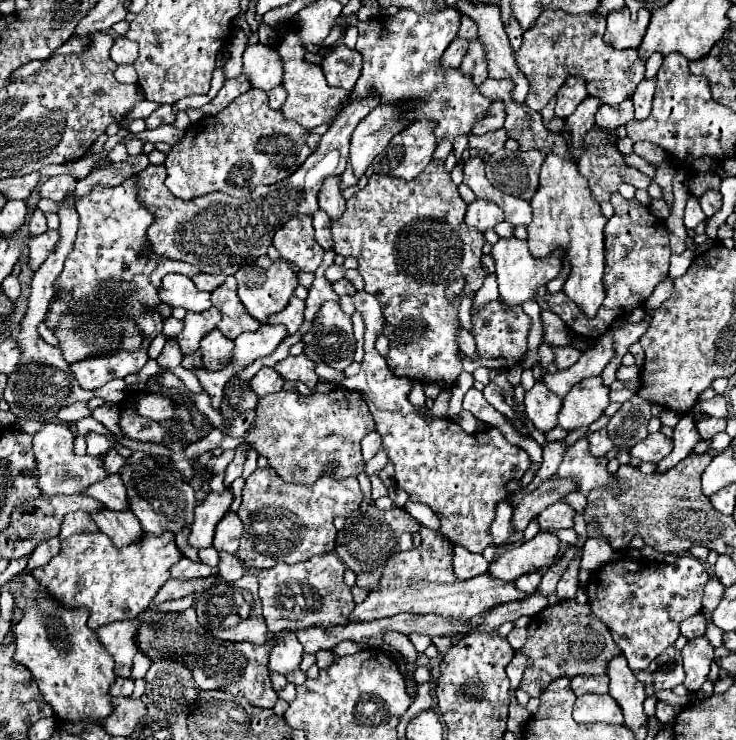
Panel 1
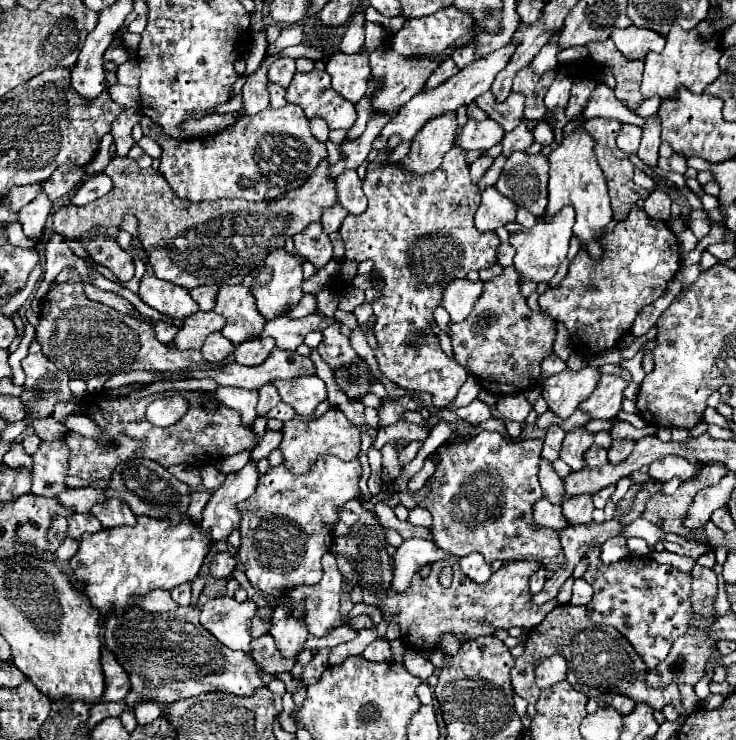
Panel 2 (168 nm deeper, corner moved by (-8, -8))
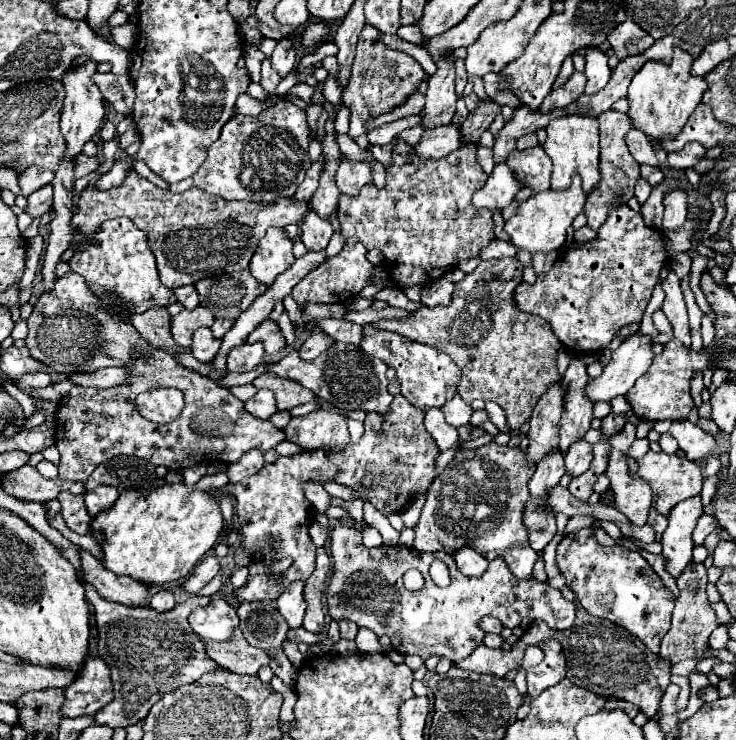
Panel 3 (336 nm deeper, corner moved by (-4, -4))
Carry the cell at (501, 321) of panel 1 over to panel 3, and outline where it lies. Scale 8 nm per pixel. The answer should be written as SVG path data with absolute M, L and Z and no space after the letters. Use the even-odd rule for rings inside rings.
M516 257L480 261L476 271L456 283L448 307L420 307L406 321L390 319L374 325L450 355L462 369L458 395L466 403L474 399L496 401L506 411L508 425L516 431L530 419L546 385L560 379L556 371L556 353L562 347L546 319L518 309L514 291L521 280L522 263Z

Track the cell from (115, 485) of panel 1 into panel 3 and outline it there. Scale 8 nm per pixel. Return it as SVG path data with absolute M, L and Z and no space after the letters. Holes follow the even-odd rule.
M24 465L12 473L8 473L2 481L4 491L14 495L16 499L22 501L40 501L48 503L56 499L62 491L70 491L72 495L86 495L84 483L74 483L74 481L62 481L62 479L44 479L36 467Z

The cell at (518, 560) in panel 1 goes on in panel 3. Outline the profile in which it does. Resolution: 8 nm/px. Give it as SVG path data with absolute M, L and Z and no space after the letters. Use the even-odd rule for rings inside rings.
M344 523L332 527L330 539L330 551L334 557L334 573L326 589L330 617L334 621L354 621L360 627L368 627L378 637L388 635L392 647L402 655L420 655L424 661L430 655L446 655L452 661L462 661L482 645L486 631L480 629L480 621L486 615L500 619L500 623L510 629L520 625L524 617L542 619L552 629L568 629L574 623L576 607L566 601L559 590L536 579L518 581L502 557L494 559L486 573L474 579L460 573L450 553L424 553L402 545L368 549L362 543L360 531ZM434 559L444 561L450 569L452 583L446 589L434 585L428 575L430 561ZM412 567L420 569L426 577L420 591L406 591L402 585L402 575Z

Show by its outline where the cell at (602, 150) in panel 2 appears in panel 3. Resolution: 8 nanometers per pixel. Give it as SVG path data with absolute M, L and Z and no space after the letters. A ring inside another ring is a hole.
M608 109L608 111L600 113L596 119L600 123L600 175L602 175L602 179L598 183L598 189L594 189L594 193L588 195L588 201L584 205L584 213L588 217L588 227L592 227L594 231L598 231L604 225L604 221L612 209L628 203L634 197L634 183L640 177L640 165L638 165L638 161L634 161L634 157L630 157L626 143L624 143L624 135L632 127L630 117L626 113Z

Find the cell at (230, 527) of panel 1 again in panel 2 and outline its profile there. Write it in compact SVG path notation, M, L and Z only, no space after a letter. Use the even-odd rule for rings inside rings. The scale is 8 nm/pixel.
M216 553L212 563L210 563L210 575L214 579L222 579L222 577L228 577L232 573L236 565L236 559L230 555L230 553Z

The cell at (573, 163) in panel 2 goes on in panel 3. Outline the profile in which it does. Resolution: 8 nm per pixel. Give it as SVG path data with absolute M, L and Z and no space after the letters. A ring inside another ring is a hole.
M566 115L562 119L550 121L546 127L548 139L544 143L546 155L552 159L552 189L564 191L572 183L572 175L580 175L584 193L592 193L600 183L600 167L598 167L598 121L594 117L582 115Z

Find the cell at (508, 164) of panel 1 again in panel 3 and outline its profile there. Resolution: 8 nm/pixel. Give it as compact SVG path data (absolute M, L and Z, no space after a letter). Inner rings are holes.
M540 145L524 151L512 151L506 159L506 165L514 171L514 177L522 181L524 187L532 189L532 193L550 189L552 161L546 157Z

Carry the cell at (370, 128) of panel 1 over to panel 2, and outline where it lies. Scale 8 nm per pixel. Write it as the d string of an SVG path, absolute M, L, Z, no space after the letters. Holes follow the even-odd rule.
M512 39L512 41L510 41L508 45L504 45L502 49L494 51L494 53L488 53L486 57L482 57L482 59L470 63L468 67L464 67L460 73L456 73L454 77L450 77L448 81L444 81L440 87L436 87L436 89L432 89L432 91L422 91L422 93L414 95L414 97L398 111L398 115L388 121L388 125L382 129L382 135L384 135L384 137L390 137L390 135L398 133L398 135L402 135L404 141L412 141L414 135L418 133L418 129L422 129L422 125L424 125L428 119L438 117L438 115L442 115L442 113L446 113L446 111L456 111L460 105L472 103L476 97L480 97L482 93L486 93L486 91L490 89L494 77L508 65L508 61L510 61L516 45L518 45L518 41Z

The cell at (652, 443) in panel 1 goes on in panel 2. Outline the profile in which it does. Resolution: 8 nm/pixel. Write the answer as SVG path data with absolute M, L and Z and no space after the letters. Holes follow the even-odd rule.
M668 455L664 459L658 459L650 465L650 477L654 481L670 481L672 477L680 477L680 481L688 481L688 479L694 479L698 475L698 467L688 463L686 459L682 457L676 457L676 455Z

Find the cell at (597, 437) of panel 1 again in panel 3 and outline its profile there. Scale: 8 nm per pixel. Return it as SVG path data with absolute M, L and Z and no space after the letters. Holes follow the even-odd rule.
M578 441L574 445L570 445L570 449L564 453L564 461L566 461L566 473L570 475L580 475L584 471L588 471L590 463L592 463L592 445L588 441Z

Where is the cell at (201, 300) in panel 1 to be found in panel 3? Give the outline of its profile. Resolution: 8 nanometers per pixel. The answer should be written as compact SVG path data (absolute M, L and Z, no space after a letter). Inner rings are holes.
M128 217L104 221L98 233L92 235L92 245L88 249L76 251L68 265L72 267L72 271L82 275L94 295L102 297L106 303L110 303L110 293L122 297L120 309L112 309L112 313L120 315L122 319L126 319L126 313L132 311L144 313L152 307L168 307L170 303L178 301L174 291L160 283L156 259L146 243L146 233L142 233Z

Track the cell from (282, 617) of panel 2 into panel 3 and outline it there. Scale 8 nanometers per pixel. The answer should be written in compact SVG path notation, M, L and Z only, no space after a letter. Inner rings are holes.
M294 581L280 597L278 597L278 611L280 615L288 621L290 629L298 629L302 627L302 619L304 619L304 611L306 611L306 603L302 597L302 581Z

